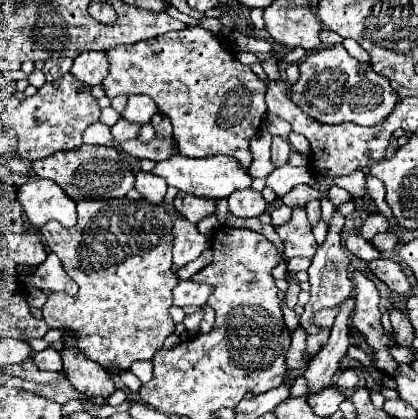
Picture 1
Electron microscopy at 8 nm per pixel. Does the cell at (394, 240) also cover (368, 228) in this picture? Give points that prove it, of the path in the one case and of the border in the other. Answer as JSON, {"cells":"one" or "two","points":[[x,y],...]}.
{"cells":"two","points":[[372,241],[375,239],[375,236],[378,236],[380,233],[388,232],[392,229]]}

